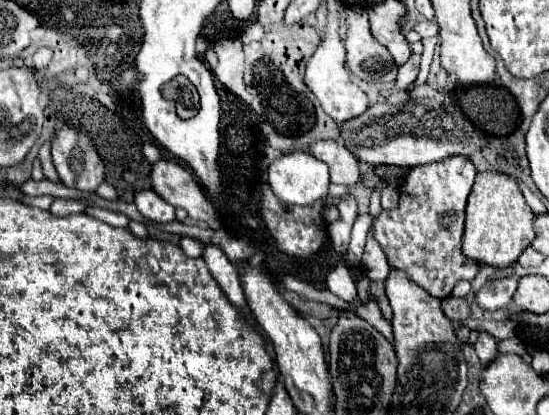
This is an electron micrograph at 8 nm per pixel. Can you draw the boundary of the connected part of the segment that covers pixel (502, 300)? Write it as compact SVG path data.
M516 267L516 273L512 277L506 277L506 279L492 279L492 281L486 281L486 285L476 291L476 303L480 309L484 311L498 311L498 309L504 309L510 305L512 301L512 295L516 293L516 287L518 287L518 279L524 275L524 269L522 267Z

